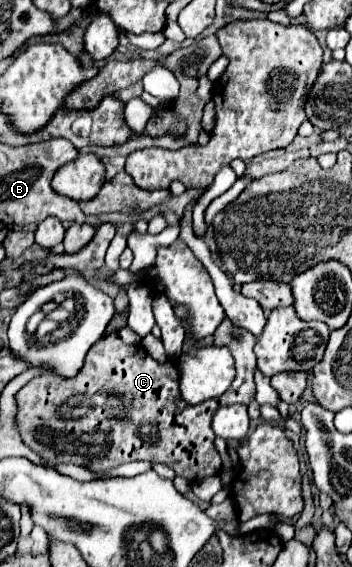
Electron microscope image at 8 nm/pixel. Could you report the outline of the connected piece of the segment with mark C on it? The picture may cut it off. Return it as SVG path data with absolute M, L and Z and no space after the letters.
M228 318L220 322L214 334L216 346L232 348L235 360L236 375L232 386L218 398L200 402L196 406L186 404L180 398L180 362L178 358L168 358L166 362L156 362L142 344L124 344L118 334L108 334L100 342L92 346L88 358L84 362L84 370L76 374L76 378L60 378L60 374L40 374L30 380L16 394L16 428L22 436L22 442L34 450L40 458L50 464L78 464L88 468L90 472L102 474L112 468L118 468L132 460L148 460L170 466L178 476L196 482L208 476L216 476L222 468L220 454L214 446L214 430L212 430L212 414L226 404L250 404L254 400L254 371L256 355L254 346L257 338L248 330L240 330L232 326Z

